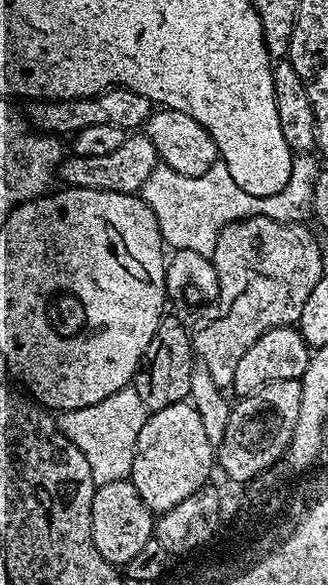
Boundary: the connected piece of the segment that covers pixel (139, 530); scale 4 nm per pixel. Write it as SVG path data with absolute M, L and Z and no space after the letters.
M125 478L99 485L90 506L90 534L98 554L106 562L126 566L142 546L154 536L154 513L142 502L131 479Z

